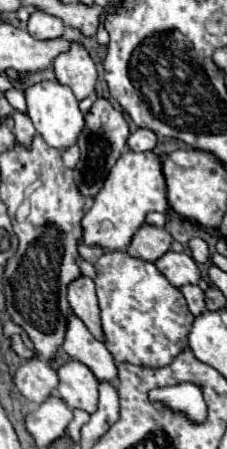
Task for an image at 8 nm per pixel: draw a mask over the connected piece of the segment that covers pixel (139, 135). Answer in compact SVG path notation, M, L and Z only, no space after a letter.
M136 129L128 139L128 147L132 151L152 151L156 147L156 141L156 133L150 129Z

